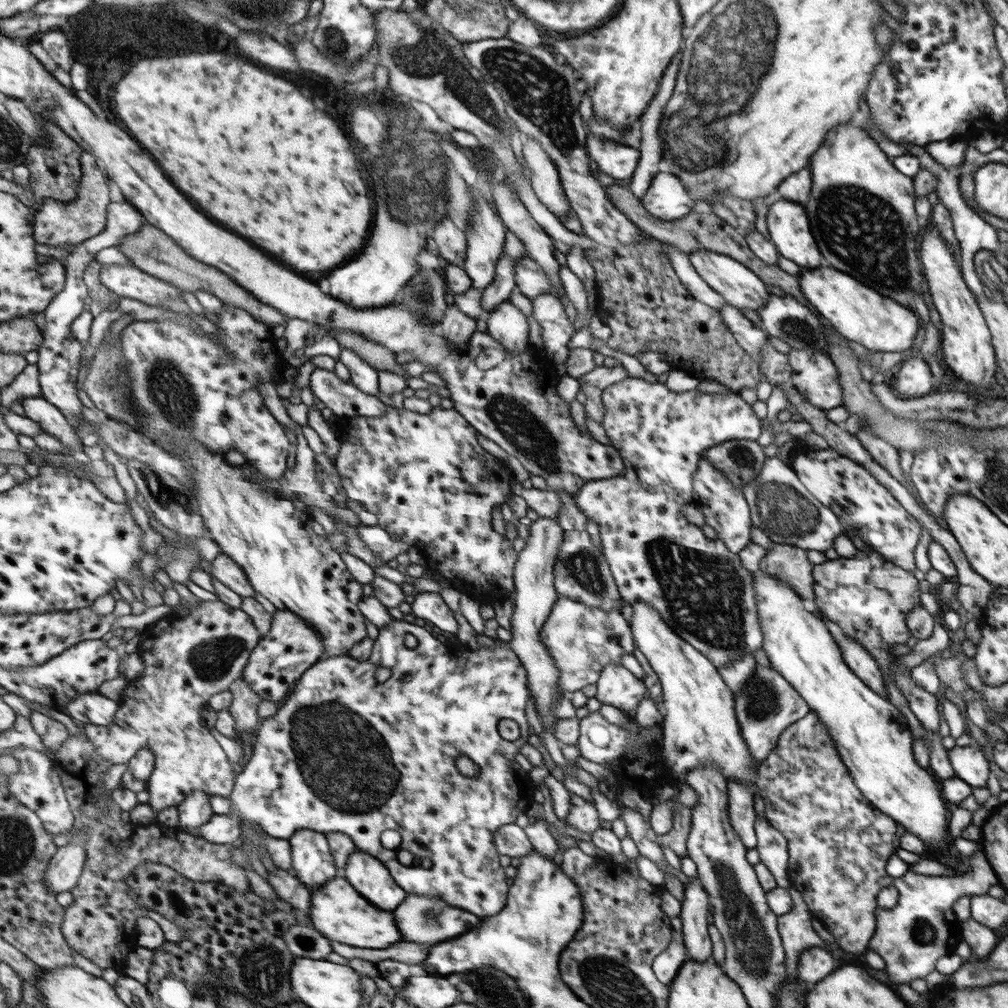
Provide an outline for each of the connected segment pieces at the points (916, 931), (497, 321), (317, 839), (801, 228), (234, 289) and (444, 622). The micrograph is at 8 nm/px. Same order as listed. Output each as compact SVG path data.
M982 850L970 858L970 870L956 877L922 876L908 872L895 881L899 892L897 904L891 909L877 910L879 928L873 934L868 950L872 950L886 960L886 970L890 980L908 984L918 978L926 978L934 970L934 962L942 956L954 954L958 942L962 940L960 922L952 910L954 902L961 896L987 894L989 888L999 885L995 870L989 865Z
M508 300L501 302L485 315L488 335L500 342L514 355L530 347L528 342L529 325L526 316Z
M298 830L289 840L294 851L294 870L292 873L299 877L313 891L320 891L332 879L343 874L338 870L339 862L334 858L331 840L326 833L318 830Z
M779 199L769 206L766 222L771 241L784 258L804 269L814 269L826 264L814 242L802 204L790 199Z
M148 222L140 232L127 236L119 244L119 247L133 260L136 267L140 267L162 280L175 284L185 291L195 294L198 290L207 290L221 298L225 304L232 304L238 308L248 310L248 312L254 314L259 320L268 323L268 325L287 325L292 319L275 306L260 300L258 296L251 293L245 286L242 286L223 270L192 256L175 238L172 238L160 227Z
M417 593L413 599L410 607L416 618L422 618L430 622L441 631L451 632L452 634L457 632L459 626L455 620L455 614L446 606L447 604L440 593Z

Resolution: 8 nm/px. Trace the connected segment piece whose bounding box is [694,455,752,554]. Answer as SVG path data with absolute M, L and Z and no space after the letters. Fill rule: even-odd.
M705 455L701 457L699 469L694 478L694 502L704 514L705 523L714 528L717 538L725 543L728 550L734 554L750 544L752 520L750 520L750 508L742 493L743 491L735 488L716 467L712 467L712 463L708 463Z

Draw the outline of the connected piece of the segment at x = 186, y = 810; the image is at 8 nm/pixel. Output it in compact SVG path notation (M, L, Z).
M195 790L188 800L178 806L181 815L181 830L200 829L214 819L216 811L211 803L211 795L203 790Z

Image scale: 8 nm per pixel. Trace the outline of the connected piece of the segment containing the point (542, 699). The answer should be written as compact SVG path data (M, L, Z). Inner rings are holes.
M539 516L535 521L532 521L530 536L515 562L515 592L511 596L516 597L511 618L513 637L508 642L508 646L512 646L512 650L516 650L516 654L528 669L529 681L531 682L529 687L535 700L535 707L543 720L544 730L549 728L552 733L553 724L558 718L550 711L550 706L560 698L559 670L547 651L547 647L540 640L540 631L550 617L552 607L559 597L554 586L554 565L563 541L564 531L559 522L553 518Z

